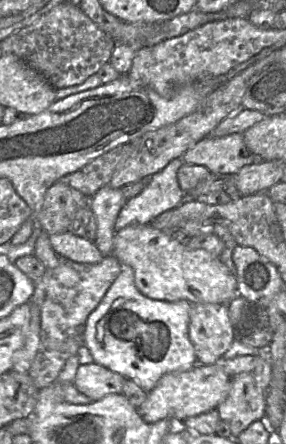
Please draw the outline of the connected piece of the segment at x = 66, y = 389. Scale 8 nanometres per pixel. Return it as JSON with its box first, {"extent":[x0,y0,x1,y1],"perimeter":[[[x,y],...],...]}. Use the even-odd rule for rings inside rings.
{"extent":[32,381,92,419],"perimeter":[[[55,381],[40,390],[32,416],[38,419],[45,419],[62,402],[73,405],[87,405],[92,403],[92,400],[80,393],[72,383],[59,383]]]}

